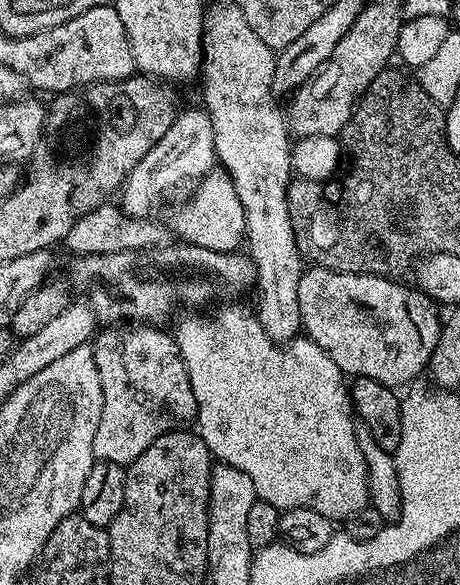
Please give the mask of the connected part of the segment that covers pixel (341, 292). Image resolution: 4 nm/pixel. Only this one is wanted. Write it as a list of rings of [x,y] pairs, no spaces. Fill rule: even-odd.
[[[319,265],[309,266],[298,281],[300,321],[303,334],[314,340],[345,376],[370,377],[382,385],[400,389],[403,383],[425,374],[434,353],[434,345],[440,336],[442,315],[440,319],[436,312],[437,304],[426,302],[424,292],[415,286],[403,287],[392,279],[380,278],[384,277],[373,277],[368,273],[351,275],[349,271],[332,271],[329,267]]]

